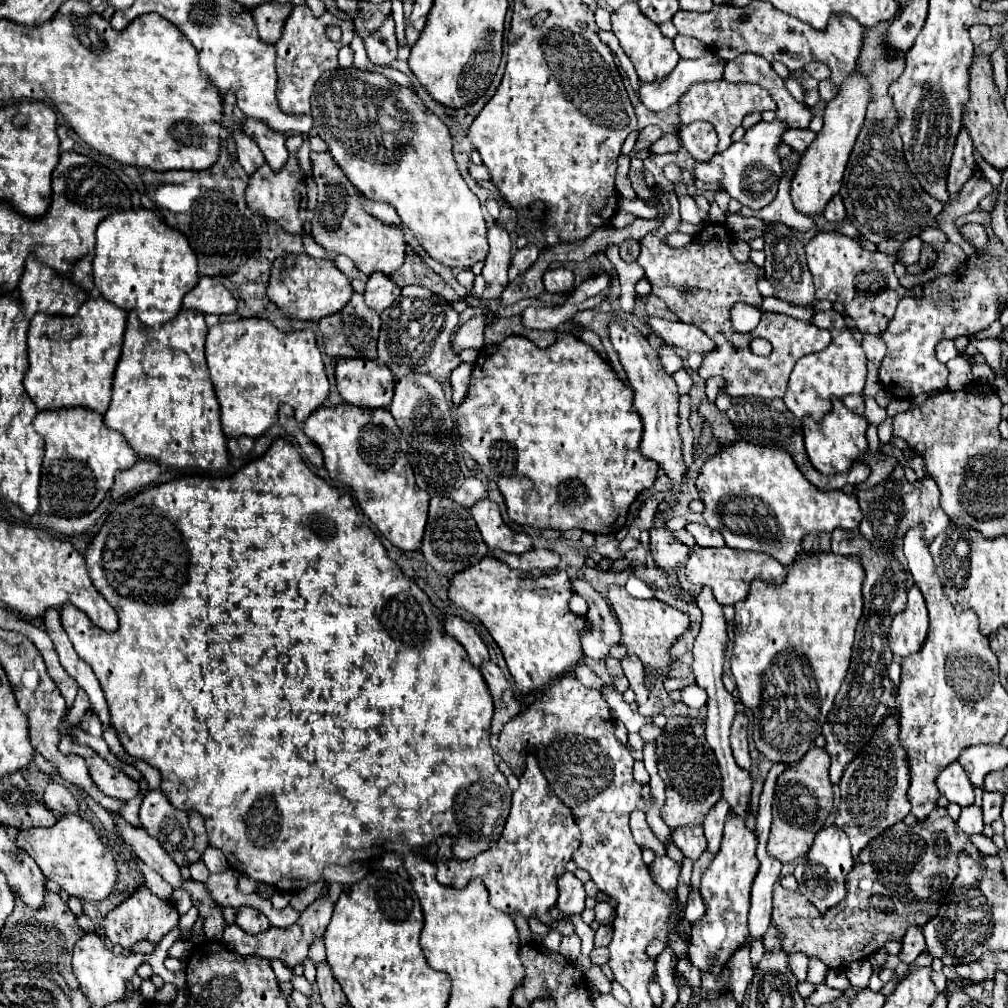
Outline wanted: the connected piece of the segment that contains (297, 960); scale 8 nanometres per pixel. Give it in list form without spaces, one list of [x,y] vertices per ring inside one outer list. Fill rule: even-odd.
[[[328,888],[324,890],[324,894],[320,898],[316,898],[298,918],[296,924],[288,926],[288,928],[276,928],[276,926],[270,926],[268,930],[260,932],[260,934],[246,934],[238,924],[232,924],[228,926],[228,930],[224,930],[226,934],[222,936],[222,942],[230,948],[230,950],[236,950],[238,954],[242,956],[248,956],[248,954],[256,954],[256,956],[262,956],[262,958],[278,958],[286,968],[294,968],[296,964],[302,964],[308,956],[308,948],[310,944],[314,942],[316,938],[316,932],[324,932],[328,922],[330,922],[330,916],[332,916],[332,908],[334,904],[330,902],[330,896],[328,896]]]

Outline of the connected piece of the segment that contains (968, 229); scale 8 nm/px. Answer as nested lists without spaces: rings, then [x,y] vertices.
[[[966,224],[962,228],[962,236],[978,250],[978,252],[986,252],[988,250],[988,234],[980,224]]]

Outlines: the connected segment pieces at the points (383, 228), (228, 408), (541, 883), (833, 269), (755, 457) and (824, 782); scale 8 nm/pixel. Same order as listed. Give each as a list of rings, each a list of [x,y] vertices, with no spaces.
[[[312,152],[310,160],[318,186],[316,216],[312,218],[314,240],[326,250],[346,254],[366,274],[372,274],[376,270],[392,274],[398,270],[406,258],[404,234],[396,226],[388,226],[364,210],[362,194],[356,192],[356,186],[352,186],[352,182],[348,182],[344,170],[340,170],[330,154]]]
[[[240,318],[236,322],[218,322],[208,330],[206,336],[206,360],[210,380],[214,384],[222,408],[222,430],[226,436],[262,436],[276,422],[278,404],[282,402],[292,406],[298,422],[304,422],[328,398],[330,386],[322,354],[318,350],[318,342],[312,330],[298,330],[286,334],[264,318]]]
[[[534,756],[526,758],[526,770],[520,776],[520,786],[518,790],[512,794],[512,808],[506,820],[506,826],[502,830],[502,836],[498,840],[500,848],[490,848],[486,852],[480,852],[474,860],[470,862],[458,862],[452,856],[452,838],[450,836],[442,836],[438,840],[438,854],[436,854],[436,866],[438,866],[438,880],[448,884],[448,886],[464,886],[464,882],[468,882],[468,878],[480,876],[484,878],[484,884],[490,892],[490,904],[496,910],[502,912],[522,912],[526,918],[530,916],[544,916],[548,914],[548,910],[556,904],[558,898],[558,890],[556,890],[556,880],[560,874],[566,872],[566,864],[572,858],[572,852],[580,846],[580,830],[576,828],[576,820],[572,810],[568,810],[568,806],[564,806],[564,802],[560,802],[560,798],[552,792],[552,788],[548,786],[546,776],[542,774],[542,770],[536,764]]]
[[[816,232],[806,244],[806,260],[814,278],[816,298],[842,302],[862,334],[884,332],[902,298],[922,295],[919,285],[908,290],[900,284],[892,268],[894,256],[864,250],[856,240],[840,232]]]
[[[746,440],[726,444],[714,456],[710,456],[696,478],[696,488],[700,492],[700,500],[706,506],[702,512],[706,524],[712,530],[720,530],[720,534],[726,540],[726,546],[738,550],[766,552],[784,566],[794,562],[800,550],[800,542],[808,532],[832,532],[834,528],[856,530],[862,520],[858,498],[854,494],[848,494],[844,490],[822,492],[804,478],[804,474],[796,468],[786,450],[776,446],[756,446]]]
[[[812,748],[804,758],[782,772],[776,782],[776,796],[772,804],[772,830],[768,838],[768,854],[780,862],[802,858],[812,844],[814,834],[824,826],[832,810],[832,782],[830,782],[830,756],[824,748]]]

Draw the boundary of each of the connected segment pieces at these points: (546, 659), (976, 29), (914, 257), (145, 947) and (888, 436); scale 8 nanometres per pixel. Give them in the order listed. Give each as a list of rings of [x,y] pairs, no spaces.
[[[484,556],[478,564],[452,576],[448,588],[450,602],[478,616],[488,628],[506,658],[516,688],[522,692],[546,684],[584,658],[580,632],[586,630],[588,624],[568,610],[570,596],[572,584],[564,570],[522,572],[500,562],[496,556]]]
[[[974,24],[970,28],[970,38],[974,42],[974,46],[980,46],[984,40],[990,38],[990,26],[984,26],[984,24]]]
[[[912,238],[912,240],[906,240],[898,252],[898,262],[904,264],[906,268],[916,264],[918,262],[918,256],[920,256],[920,250],[922,250],[922,240],[920,238]]]
[[[138,940],[138,942],[130,948],[130,952],[132,952],[132,954],[152,954],[156,948],[158,948],[158,944],[154,944],[154,942],[150,942],[150,940]]]
[[[887,417],[886,420],[878,428],[878,436],[880,442],[886,444],[892,440],[892,427],[893,418]]]

